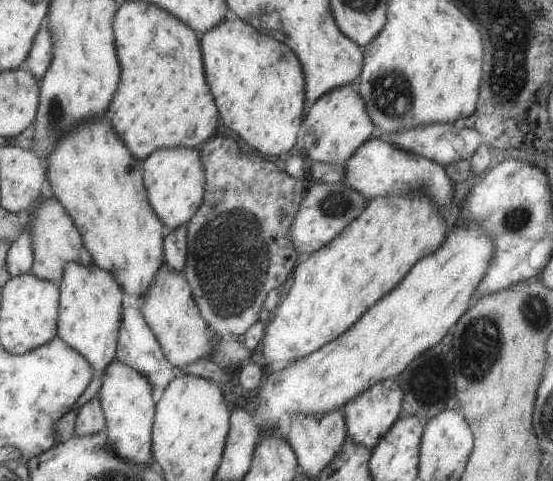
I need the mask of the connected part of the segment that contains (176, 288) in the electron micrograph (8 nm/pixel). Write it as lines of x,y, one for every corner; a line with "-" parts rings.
186,224
178,225
176,228
167,229
162,237
162,259
157,271
154,273
153,279
149,287
140,295
139,313
143,316
145,323
149,329
152,329
155,339
160,345
161,351
165,359
175,368
176,373
184,365
200,360
201,358
210,357
210,349
212,348
212,337
216,335
205,325
200,316
198,307
193,299
189,284
183,277
182,269
185,267
186,260

